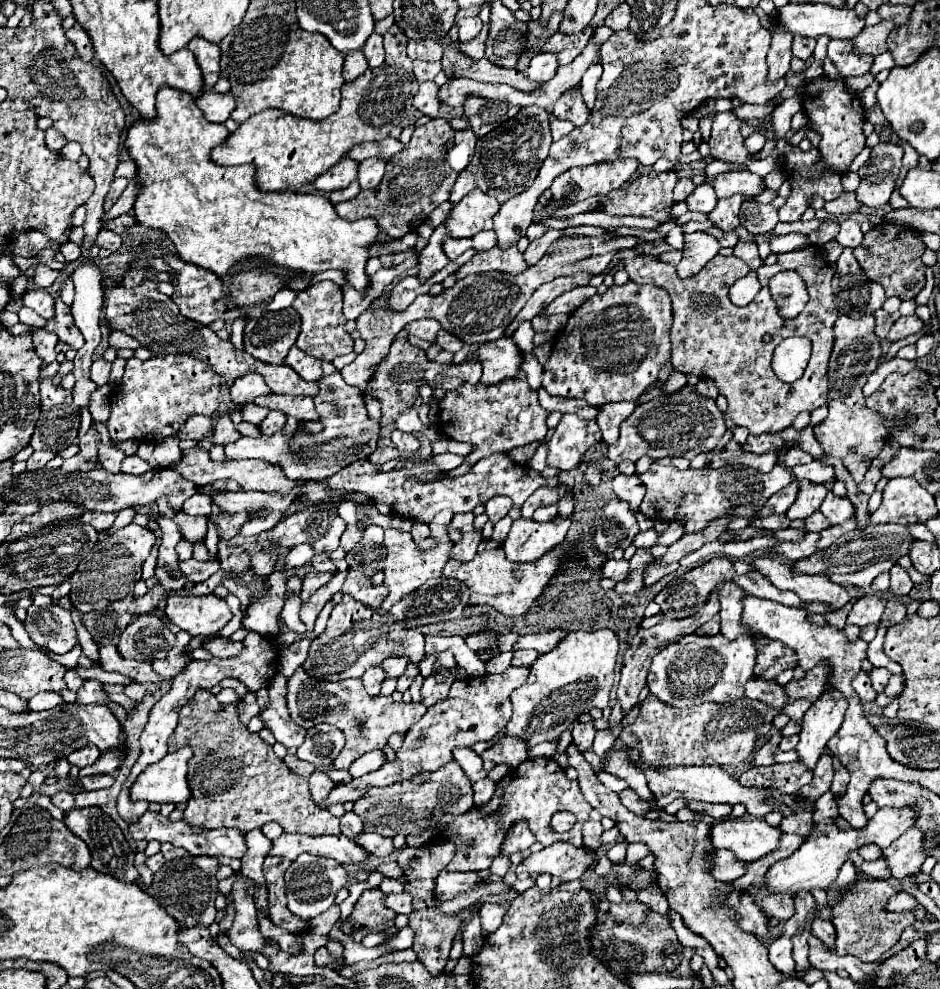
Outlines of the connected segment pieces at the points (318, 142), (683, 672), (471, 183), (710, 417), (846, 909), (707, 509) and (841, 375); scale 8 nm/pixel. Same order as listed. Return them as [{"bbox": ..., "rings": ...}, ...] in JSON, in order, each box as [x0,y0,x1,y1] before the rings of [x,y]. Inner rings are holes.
[{"bbox":[210,24,418,192],"rings":[[[394,24],[386,32],[386,62],[366,70],[354,82],[346,82],[342,86],[340,110],[330,118],[312,122],[274,108],[262,110],[230,132],[226,142],[210,152],[210,160],[220,166],[252,164],[256,168],[256,186],[264,192],[300,192],[302,186],[314,182],[332,168],[334,162],[340,162],[352,146],[368,140],[384,140],[390,130],[408,116],[418,82],[412,74],[412,60],[406,54],[406,44],[408,38]]]},{"bbox":[648,634,756,708],"rings":[[[690,634],[656,654],[648,672],[648,690],[662,702],[678,708],[690,708],[704,702],[732,702],[744,698],[744,684],[754,678],[756,646],[752,636],[726,640],[718,636]]]},{"bbox":[450,108,552,204],"rings":[[[522,108],[512,120],[500,124],[484,138],[478,138],[476,154],[472,156],[464,172],[458,176],[450,192],[450,202],[452,204],[460,202],[474,188],[480,188],[484,194],[496,196],[500,202],[506,202],[508,198],[520,194],[530,186],[530,182],[534,182],[544,158],[548,156],[550,144],[552,136],[550,136],[548,112],[544,108],[534,108],[534,110]]]},{"bbox":[608,384,726,464],"rings":[[[686,384],[682,390],[668,394],[664,398],[636,406],[632,416],[620,424],[620,438],[616,444],[608,446],[608,458],[616,464],[622,460],[636,462],[642,456],[650,458],[672,458],[684,456],[692,460],[702,452],[710,452],[718,446],[726,432],[724,412],[718,410],[712,398],[700,396],[696,386]]]},{"bbox":[832,878,918,962],"rings":[[[860,878],[844,894],[836,896],[832,902],[832,924],[836,926],[836,952],[852,954],[862,962],[876,962],[882,952],[891,949],[900,939],[906,927],[918,922],[912,912],[884,912],[884,906],[890,896],[896,894],[892,886],[886,886],[884,880]]]},{"bbox":[640,460,792,532],"rings":[[[658,460],[658,462],[652,462],[650,470],[644,472],[640,480],[646,486],[646,496],[644,496],[644,502],[640,504],[642,514],[660,522],[684,520],[686,532],[698,532],[708,522],[712,522],[714,518],[726,512],[734,512],[744,518],[756,514],[770,496],[774,496],[778,490],[790,484],[792,476],[780,464],[774,466],[772,472],[764,474],[742,464],[728,464],[718,470],[712,470],[712,468],[678,470],[670,464],[670,460]]]},{"bbox":[814,316,888,482],"rings":[[[840,316],[838,322],[834,324],[834,334],[836,342],[828,370],[830,412],[818,426],[814,426],[814,436],[822,444],[826,456],[840,458],[846,470],[852,474],[854,482],[862,482],[866,470],[870,468],[870,462],[880,454],[888,438],[888,428],[884,426],[882,414],[870,410],[862,394],[862,386],[866,384],[868,376],[876,370],[880,362],[882,348],[874,334],[874,316],[862,316],[858,320]]]}]

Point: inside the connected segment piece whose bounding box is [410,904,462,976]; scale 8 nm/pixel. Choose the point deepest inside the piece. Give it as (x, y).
(435, 931)

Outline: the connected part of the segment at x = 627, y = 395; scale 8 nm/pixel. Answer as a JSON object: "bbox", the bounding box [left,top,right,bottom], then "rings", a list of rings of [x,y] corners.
{"bbox":[544,282,672,408],"rings":[[[628,282],[626,286],[610,286],[604,294],[596,294],[592,298],[588,298],[578,310],[574,310],[574,314],[570,314],[566,326],[562,328],[560,336],[554,340],[554,352],[550,354],[548,362],[544,364],[544,388],[546,392],[550,392],[552,396],[564,396],[564,398],[582,398],[586,400],[590,406],[594,408],[600,408],[604,404],[610,404],[610,402],[622,402],[622,400],[638,400],[638,396],[658,378],[658,372],[670,362],[670,326],[672,326],[672,302],[670,302],[670,296],[666,290],[658,288],[658,286],[652,286],[652,284],[636,284],[636,282]]]}

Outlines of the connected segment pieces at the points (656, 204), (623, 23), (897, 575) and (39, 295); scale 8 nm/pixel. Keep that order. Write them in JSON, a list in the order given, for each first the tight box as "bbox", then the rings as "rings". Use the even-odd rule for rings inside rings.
[{"bbox":[598,172,678,222],"rings":[[[650,172],[646,176],[636,178],[634,182],[630,182],[628,190],[614,190],[608,196],[598,196],[602,200],[602,212],[606,214],[616,214],[616,216],[648,216],[648,218],[656,218],[660,222],[670,222],[670,208],[674,204],[672,200],[672,190],[678,182],[678,174],[676,172]]]},{"bbox":[606,4,632,32],"rings":[[[620,4],[620,6],[606,18],[606,26],[608,26],[610,30],[618,32],[618,30],[628,28],[630,18],[632,18],[632,16],[630,16],[630,6],[628,6],[628,4]]]},{"bbox":[890,564,914,596],"rings":[[[894,564],[892,570],[892,582],[890,582],[890,592],[896,594],[896,596],[908,596],[908,592],[914,588],[914,582],[910,580],[908,572],[900,566],[900,564]]]},{"bbox":[22,290,54,320],"rings":[[[26,290],[22,294],[22,304],[32,308],[46,320],[54,316],[54,298],[46,290]]]}]

